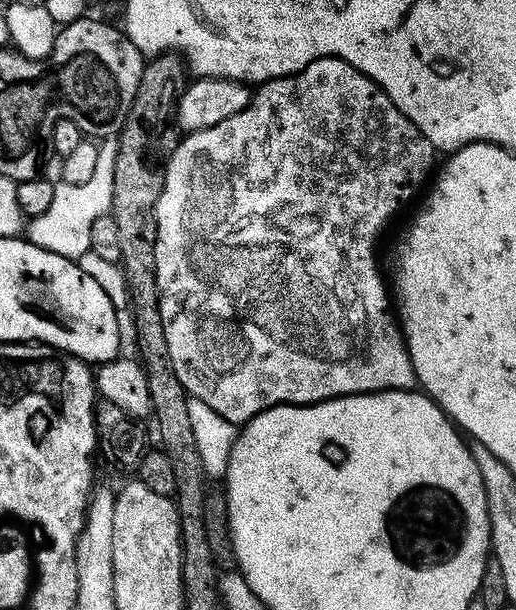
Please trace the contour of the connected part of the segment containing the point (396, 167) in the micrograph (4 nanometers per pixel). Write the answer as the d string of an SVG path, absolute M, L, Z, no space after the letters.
M318 58L295 74L262 83L252 93L249 105L241 108L237 116L213 124L213 128L190 131L184 138L187 139L184 142L182 139L167 159L163 191L155 205L155 279L173 372L188 395L209 404L225 420L242 424L274 406L308 406L310 402L344 398L347 394L412 389L416 385L413 364L393 309L389 286L387 290L375 259L375 249L391 217L402 206L409 205L423 181L432 177L437 157L433 143L396 108L372 78L366 78L357 67L340 58Z

